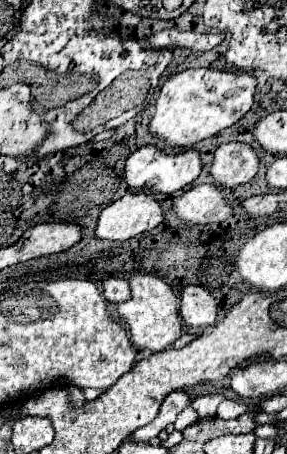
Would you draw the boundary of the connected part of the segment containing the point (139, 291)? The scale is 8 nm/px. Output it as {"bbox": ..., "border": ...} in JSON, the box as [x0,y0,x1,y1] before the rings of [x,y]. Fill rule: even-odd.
{"bbox":[116,275,182,353],"border":[[[134,275],[130,279],[130,299],[116,305],[116,313],[126,321],[130,339],[138,349],[148,349],[152,353],[168,349],[182,335],[180,303],[172,287],[158,275]]]}

